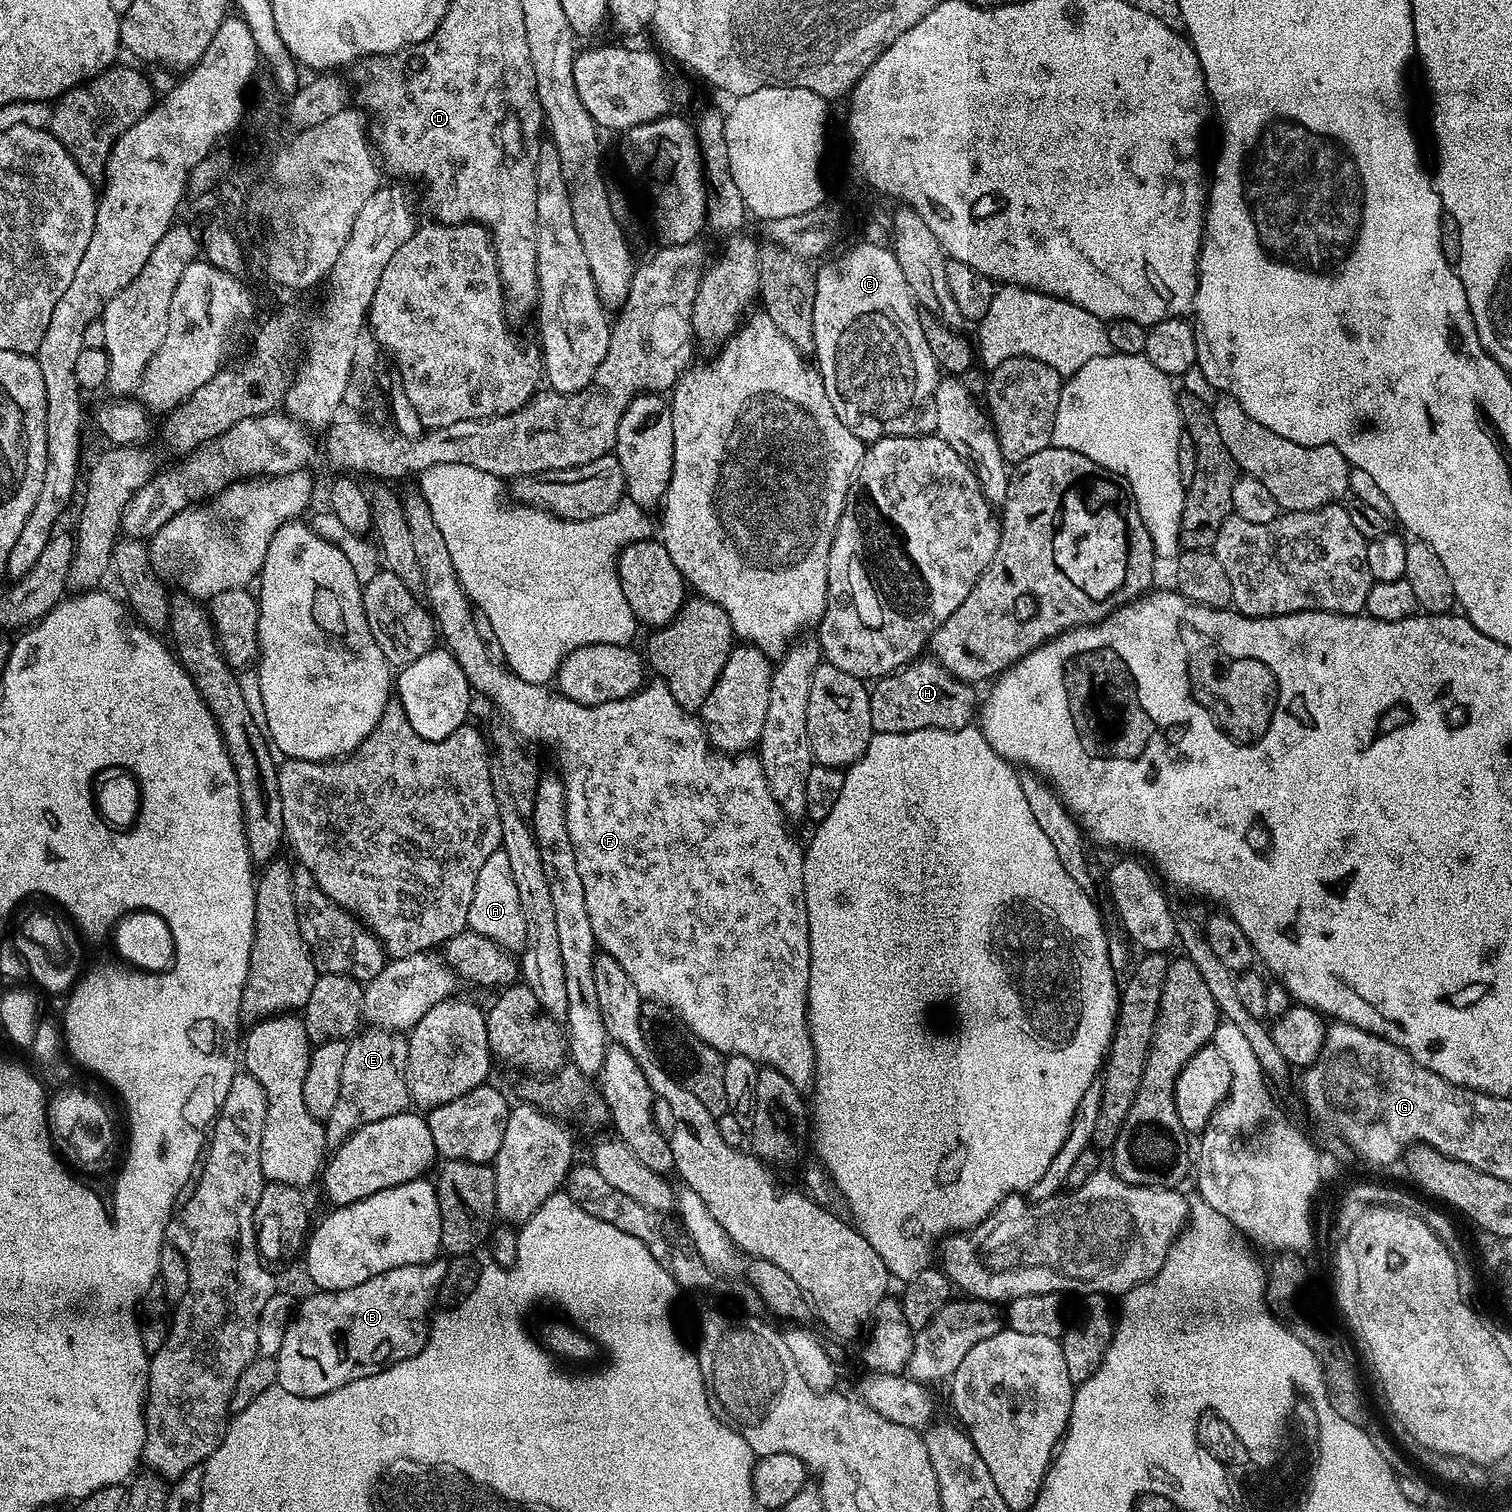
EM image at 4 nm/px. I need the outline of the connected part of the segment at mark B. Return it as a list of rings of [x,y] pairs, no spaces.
[[[437,1258],[425,1264],[398,1266],[394,1270],[386,1270],[386,1274],[370,1278],[370,1282],[362,1282],[362,1286],[350,1286],[337,1292],[316,1290],[313,1296],[301,1299],[288,1324],[286,1338],[282,1338],[282,1350],[278,1350],[274,1357],[278,1387],[299,1396],[330,1394],[358,1378],[370,1378],[370,1374],[378,1374],[383,1368],[418,1354],[428,1340],[436,1291],[448,1272],[442,1261]]]

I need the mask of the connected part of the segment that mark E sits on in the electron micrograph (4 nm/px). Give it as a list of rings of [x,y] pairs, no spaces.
[[[368,1026],[348,1040],[342,1082],[338,1086],[338,1102],[334,1102],[334,1110],[330,1110],[328,1119],[323,1121],[324,1136],[329,1145],[341,1144],[362,1126],[378,1122],[378,1118],[390,1118],[390,1114],[398,1114],[409,1107],[407,1048],[407,1039],[401,1033],[386,1028]]]

